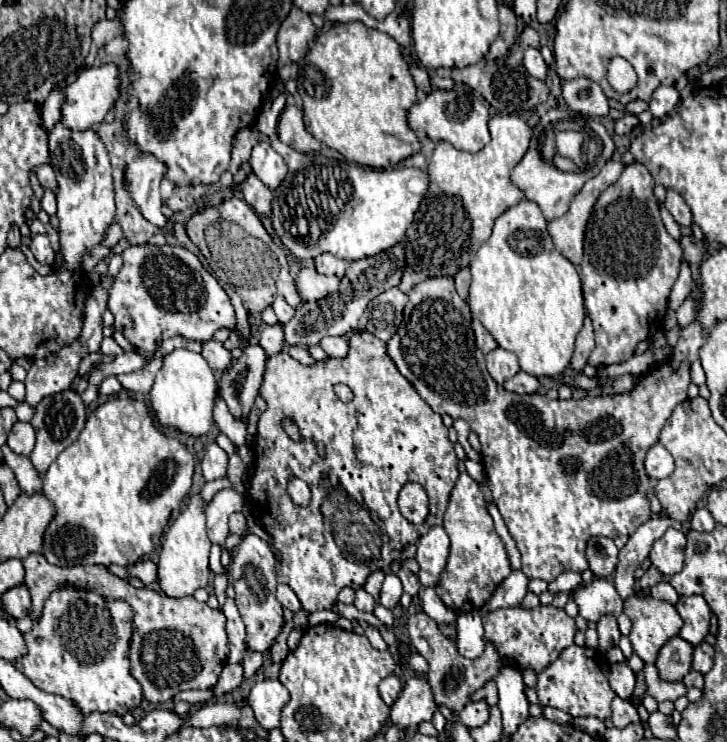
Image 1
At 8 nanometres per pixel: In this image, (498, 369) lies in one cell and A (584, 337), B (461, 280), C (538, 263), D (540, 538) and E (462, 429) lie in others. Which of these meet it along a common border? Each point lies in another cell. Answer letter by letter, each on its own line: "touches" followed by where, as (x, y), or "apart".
A: apart
B: apart
C: touches (512, 352)
D: touches (490, 374)
E: apart

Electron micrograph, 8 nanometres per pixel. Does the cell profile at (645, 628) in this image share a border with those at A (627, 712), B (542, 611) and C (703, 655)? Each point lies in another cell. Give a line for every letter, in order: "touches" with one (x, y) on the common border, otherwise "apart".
A: apart
B: apart
C: apart

